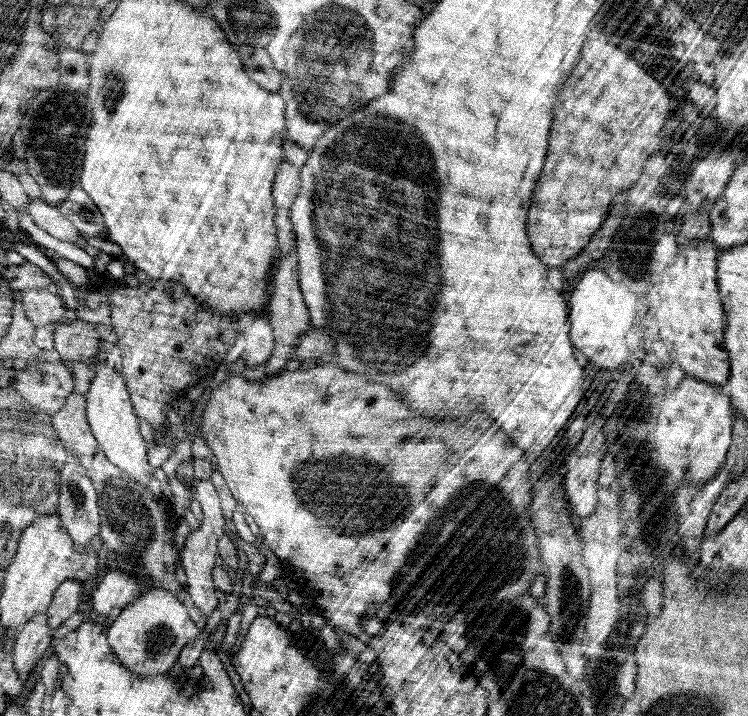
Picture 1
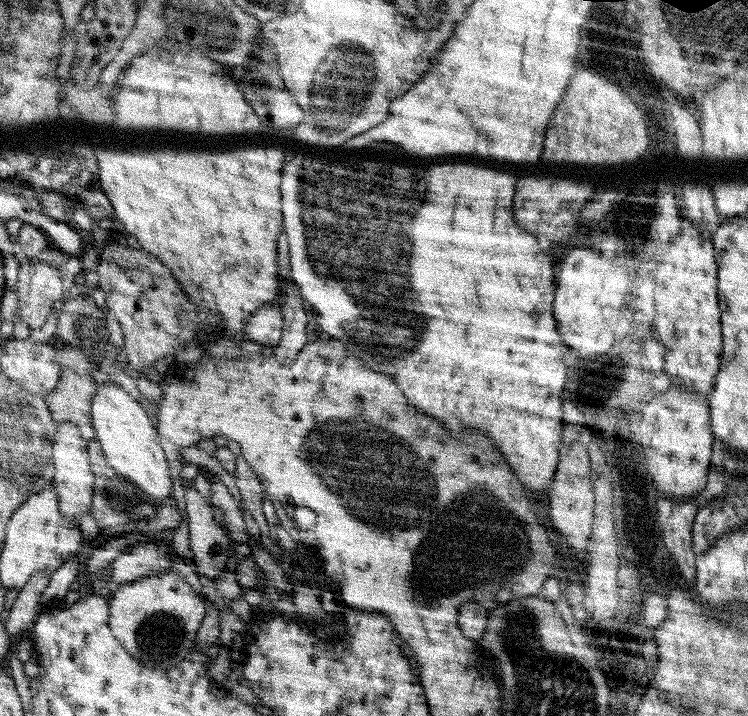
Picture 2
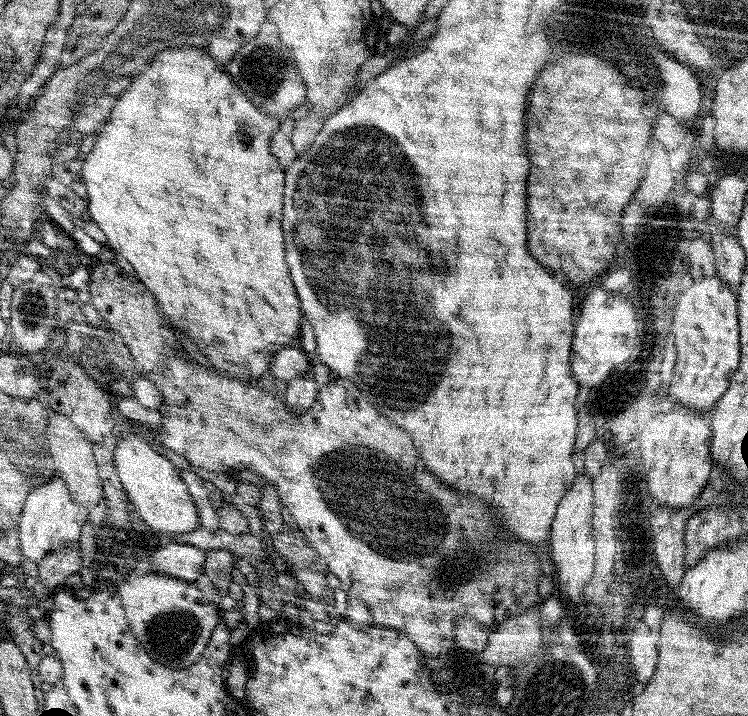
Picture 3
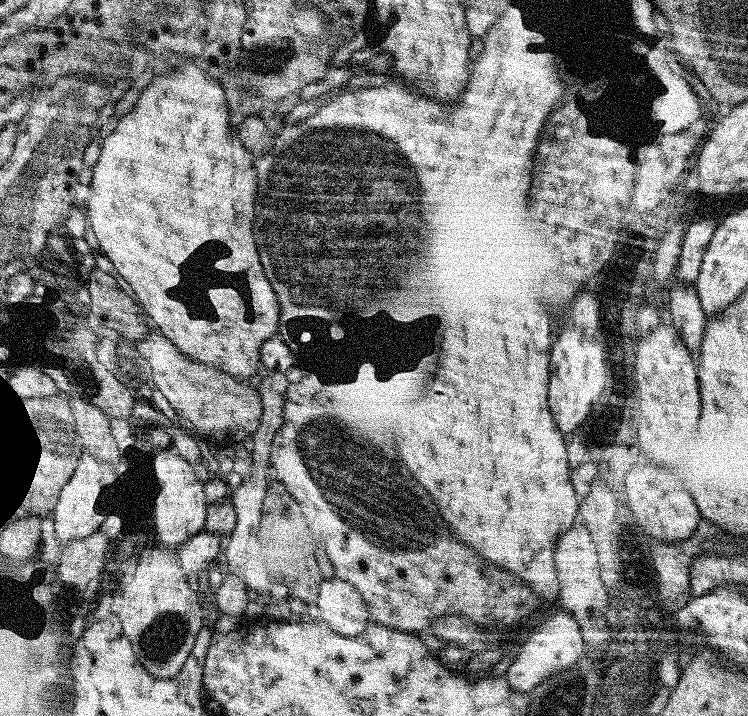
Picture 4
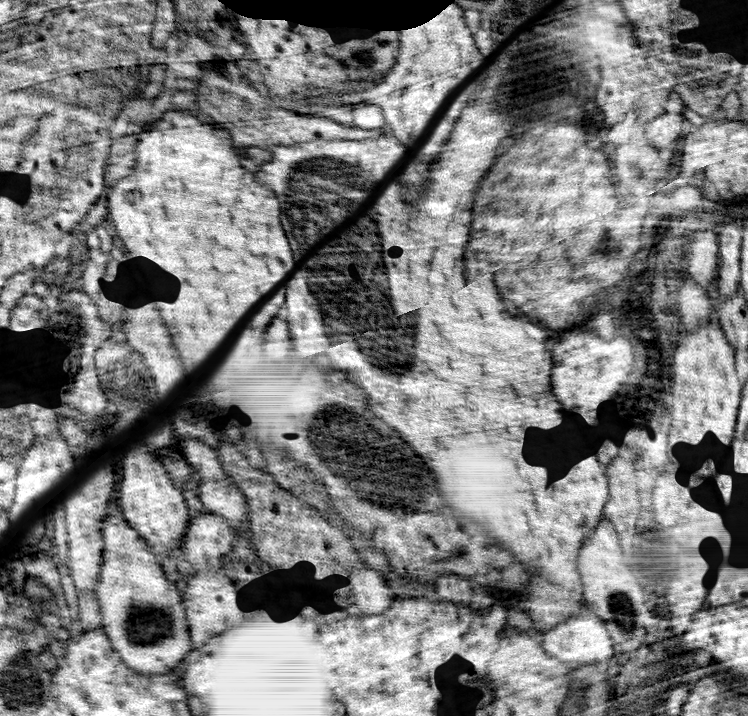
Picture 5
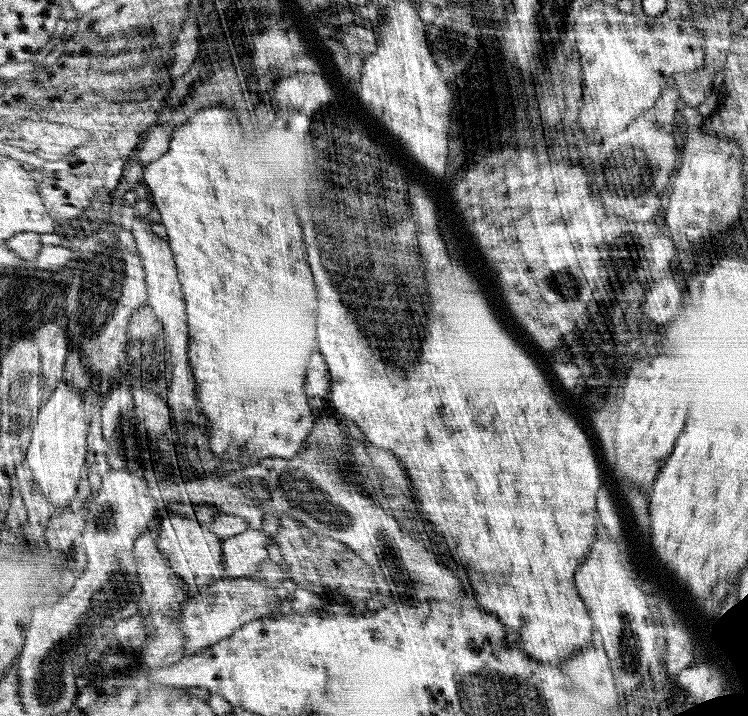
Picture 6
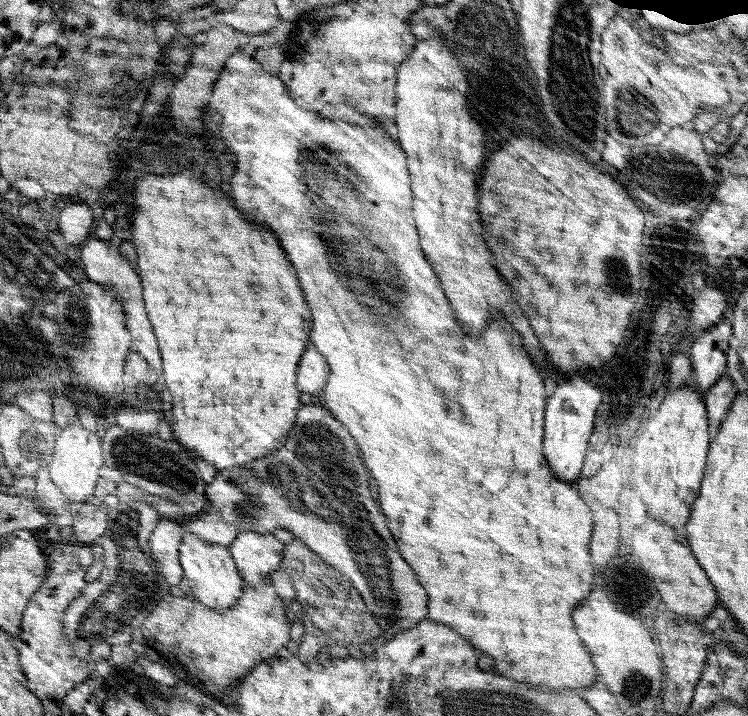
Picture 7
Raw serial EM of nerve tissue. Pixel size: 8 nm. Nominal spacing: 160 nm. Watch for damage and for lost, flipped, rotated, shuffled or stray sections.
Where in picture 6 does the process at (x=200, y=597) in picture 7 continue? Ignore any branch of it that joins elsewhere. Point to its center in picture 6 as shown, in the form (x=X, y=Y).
(x=193, y=550)

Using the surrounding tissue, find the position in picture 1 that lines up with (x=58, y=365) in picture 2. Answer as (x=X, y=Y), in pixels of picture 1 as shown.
(x=65, y=378)

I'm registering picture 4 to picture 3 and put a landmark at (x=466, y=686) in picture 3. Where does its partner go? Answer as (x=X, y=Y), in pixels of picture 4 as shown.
(x=464, y=687)

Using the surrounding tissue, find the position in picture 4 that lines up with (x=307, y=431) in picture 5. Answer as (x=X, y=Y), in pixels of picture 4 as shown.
(x=307, y=446)

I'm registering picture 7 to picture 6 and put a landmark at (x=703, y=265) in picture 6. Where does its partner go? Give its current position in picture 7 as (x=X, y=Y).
(x=740, y=260)

